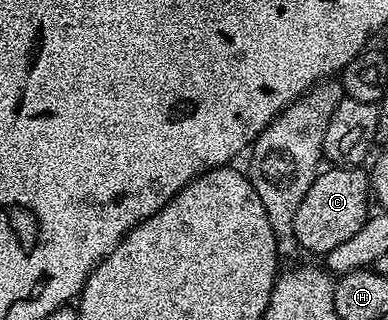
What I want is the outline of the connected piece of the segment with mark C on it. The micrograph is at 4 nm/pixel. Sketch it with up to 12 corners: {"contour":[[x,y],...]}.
{"contour":[[328,166],[293,220],[305,253],[327,254],[370,215],[370,176]]}

